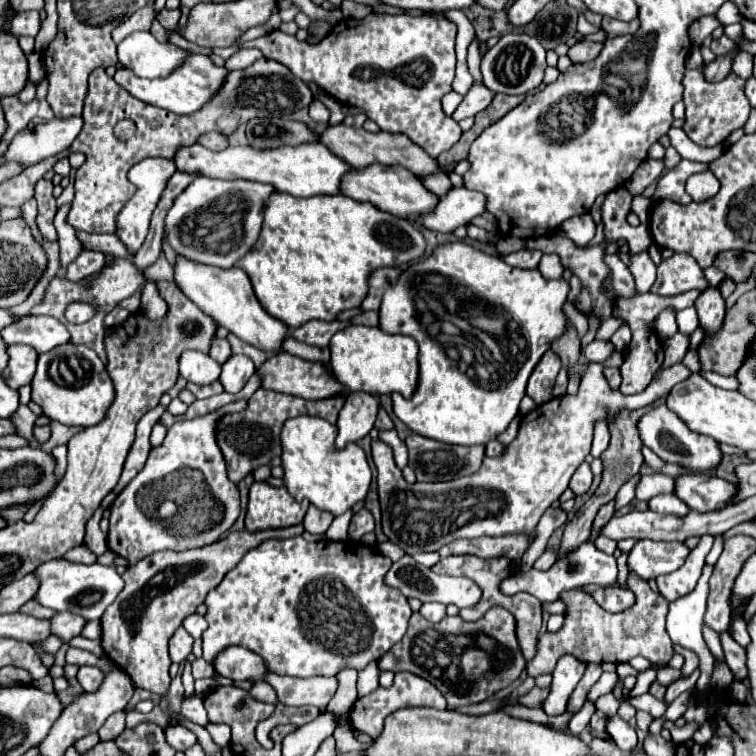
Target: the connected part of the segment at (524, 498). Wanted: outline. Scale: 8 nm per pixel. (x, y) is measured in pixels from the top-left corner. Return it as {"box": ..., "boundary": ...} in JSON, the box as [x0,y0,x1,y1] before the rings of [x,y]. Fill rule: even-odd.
{"box":[371,364,641,554],"boundary":[[[589,364],[589,370],[581,378],[577,396],[565,394],[561,398],[553,398],[551,402],[537,406],[535,410],[525,414],[525,418],[521,420],[521,426],[519,426],[519,434],[507,446],[505,456],[501,456],[497,460],[485,458],[481,468],[475,474],[455,478],[449,482],[429,482],[429,484],[415,482],[413,486],[409,486],[395,466],[393,450],[385,442],[373,440],[371,442],[371,458],[377,466],[377,490],[379,490],[379,502],[381,502],[381,512],[383,512],[385,536],[391,542],[395,542],[397,546],[401,546],[407,554],[413,554],[413,552],[435,552],[441,546],[445,546],[453,540],[459,540],[459,538],[533,532],[533,528],[537,526],[543,512],[555,500],[559,500],[559,496],[567,490],[573,472],[579,468],[579,464],[589,454],[589,446],[591,446],[591,438],[593,438],[593,424],[597,420],[607,420],[609,412],[617,412],[617,408],[635,410],[639,406],[641,406],[639,396],[625,396],[619,390],[613,390],[609,386],[609,382],[603,376],[603,364]]]}

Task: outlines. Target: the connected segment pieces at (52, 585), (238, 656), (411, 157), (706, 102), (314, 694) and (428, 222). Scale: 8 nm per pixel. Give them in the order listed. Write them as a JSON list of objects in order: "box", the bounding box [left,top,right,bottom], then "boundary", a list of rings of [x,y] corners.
[{"box":[35,560,123,620],"boundary":[[[51,560],[49,564],[41,564],[41,568],[35,570],[35,576],[41,580],[41,586],[35,594],[37,600],[41,600],[43,606],[53,608],[57,612],[77,612],[85,616],[85,620],[99,620],[105,612],[105,608],[117,598],[117,594],[123,588],[123,578],[117,574],[113,566],[101,566],[101,564],[73,564],[67,560]]]},{"box":[213,646,267,680],"boundary":[[[229,646],[223,652],[219,652],[219,656],[213,660],[213,668],[219,676],[231,678],[231,680],[263,680],[263,676],[267,674],[267,668],[261,664],[261,658],[241,646]]]},{"box":[319,124,439,176],"boundary":[[[329,124],[327,130],[319,136],[319,142],[323,142],[337,158],[351,164],[353,168],[365,168],[369,164],[379,162],[379,164],[399,164],[399,166],[411,170],[415,176],[439,172],[435,158],[427,156],[427,152],[421,152],[421,148],[417,144],[413,144],[405,134],[389,134],[389,132],[371,134],[363,128],[355,130],[355,128],[349,128],[345,124],[337,124],[337,126]]]},{"box":[683,66,751,146],"boundary":[[[703,66],[695,70],[687,70],[683,76],[683,102],[685,102],[685,134],[699,146],[717,146],[723,140],[729,138],[729,134],[737,128],[743,128],[751,106],[749,100],[745,100],[745,80],[741,80],[737,74],[729,74],[723,82],[707,82],[703,74]]]},{"box":[265,672,337,710],"boundary":[[[269,672],[265,682],[271,684],[281,704],[287,706],[317,706],[323,710],[337,692],[337,678],[289,678]]]},{"box":[409,186,485,232],"boundary":[[[451,186],[443,196],[439,196],[433,212],[409,216],[409,222],[415,222],[433,232],[453,232],[457,226],[469,224],[471,218],[485,212],[485,196],[481,192],[467,190],[463,186]]]}]

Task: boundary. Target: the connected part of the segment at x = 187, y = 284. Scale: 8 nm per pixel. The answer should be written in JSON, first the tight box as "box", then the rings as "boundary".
{"box":[173,256,289,350],"boundary":[[[175,256],[173,272],[175,272],[177,288],[189,300],[193,300],[203,312],[213,316],[213,320],[217,320],[219,326],[225,326],[235,336],[239,336],[241,340],[245,340],[245,342],[249,342],[261,350],[279,350],[281,348],[289,330],[285,328],[285,324],[281,324],[279,320],[273,320],[273,316],[269,316],[261,308],[259,300],[253,294],[249,276],[241,268],[235,266],[229,270],[223,270],[217,266],[193,262],[193,260],[183,258],[183,256]]]}

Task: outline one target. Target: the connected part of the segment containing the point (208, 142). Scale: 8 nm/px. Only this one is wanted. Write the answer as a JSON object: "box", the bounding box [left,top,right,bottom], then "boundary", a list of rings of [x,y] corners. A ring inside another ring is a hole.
{"box":[199,132,229,150],"boundary":[[[209,132],[207,136],[201,136],[199,144],[205,146],[205,148],[209,148],[209,150],[225,150],[225,148],[229,146],[229,140],[227,140],[227,136],[223,136],[223,134]]]}

